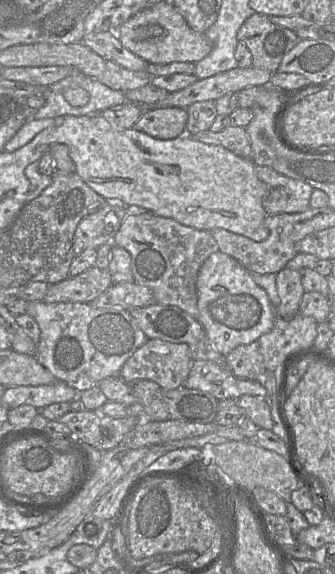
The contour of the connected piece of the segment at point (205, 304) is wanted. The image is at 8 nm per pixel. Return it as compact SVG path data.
M221 251L210 254L203 262L196 288L197 320L213 347L223 356L239 345L258 341L275 324L277 314L266 291L254 282L252 274L241 263Z

